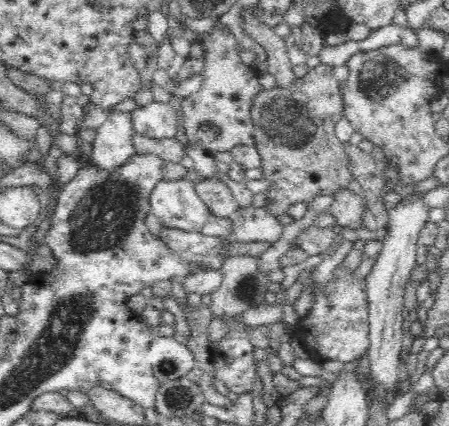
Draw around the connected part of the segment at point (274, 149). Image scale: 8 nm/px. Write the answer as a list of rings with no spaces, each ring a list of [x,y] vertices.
[[[322,63],[301,78],[290,89],[263,89],[254,99],[252,115],[256,125],[255,146],[261,155],[261,168],[264,179],[272,181],[268,210],[274,215],[282,215],[283,209],[291,203],[303,202],[315,195],[330,195],[335,189],[352,182],[348,164],[341,150],[340,139],[335,137],[335,127],[343,116],[343,95],[341,88],[333,77],[333,68]]]

